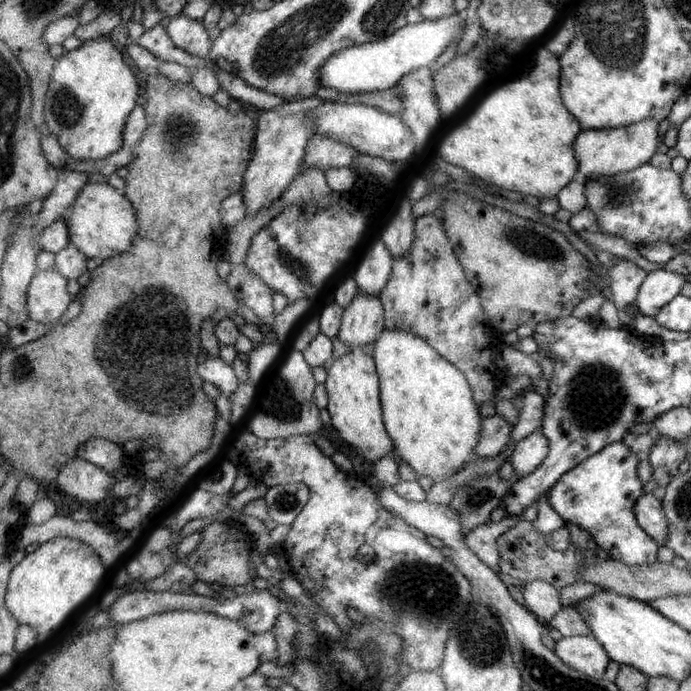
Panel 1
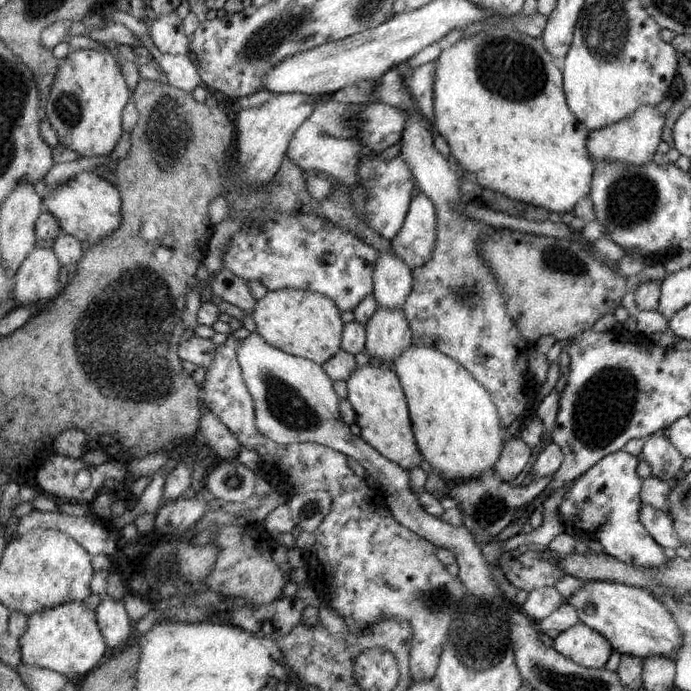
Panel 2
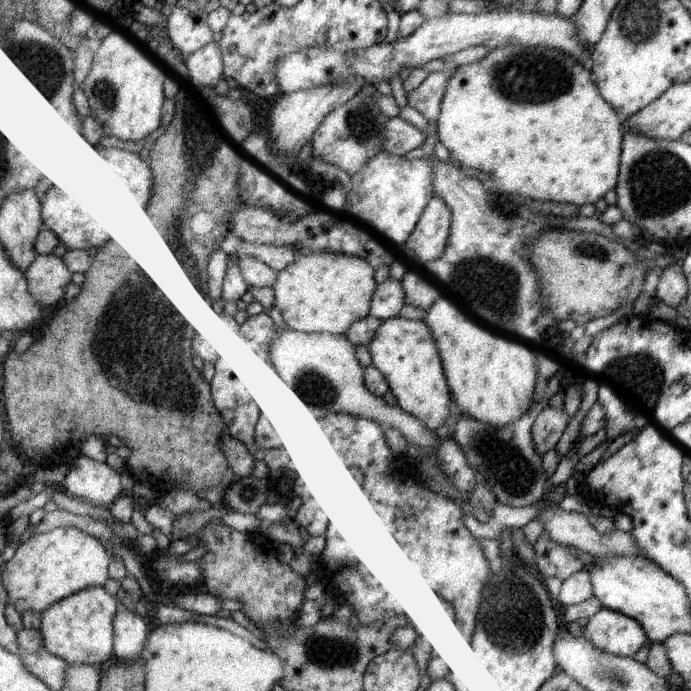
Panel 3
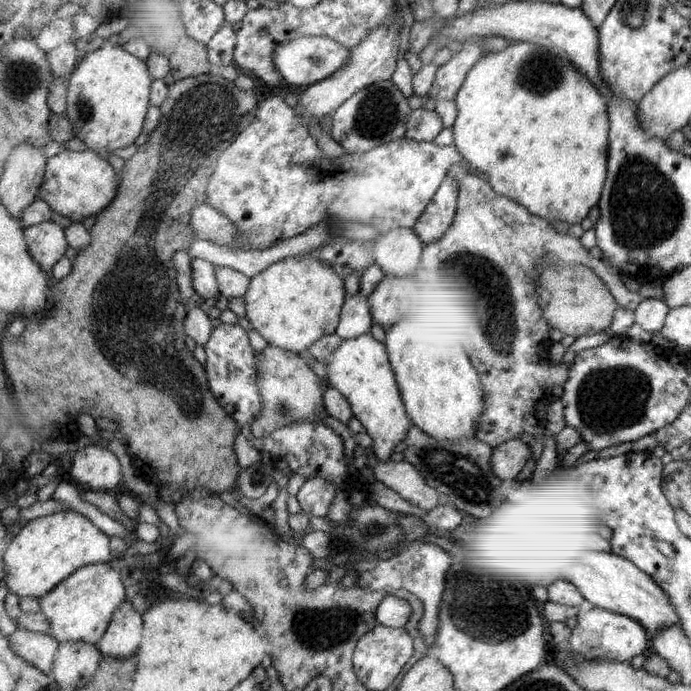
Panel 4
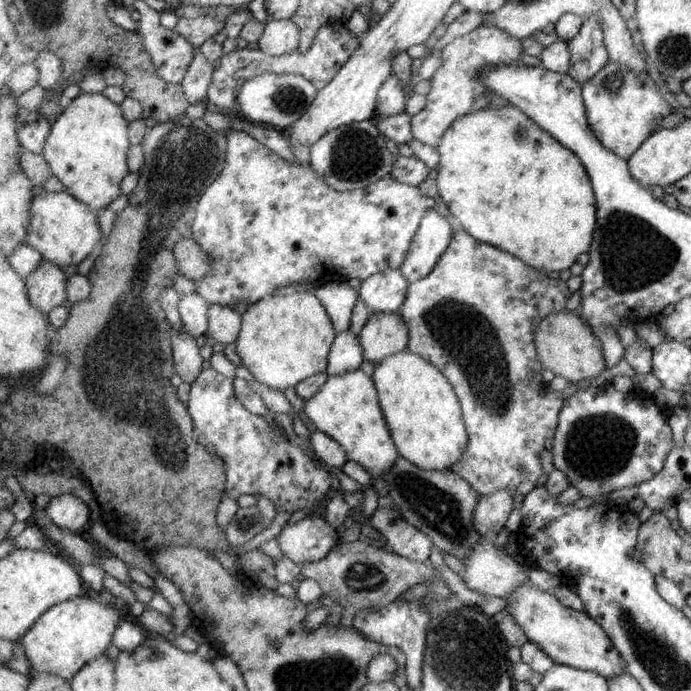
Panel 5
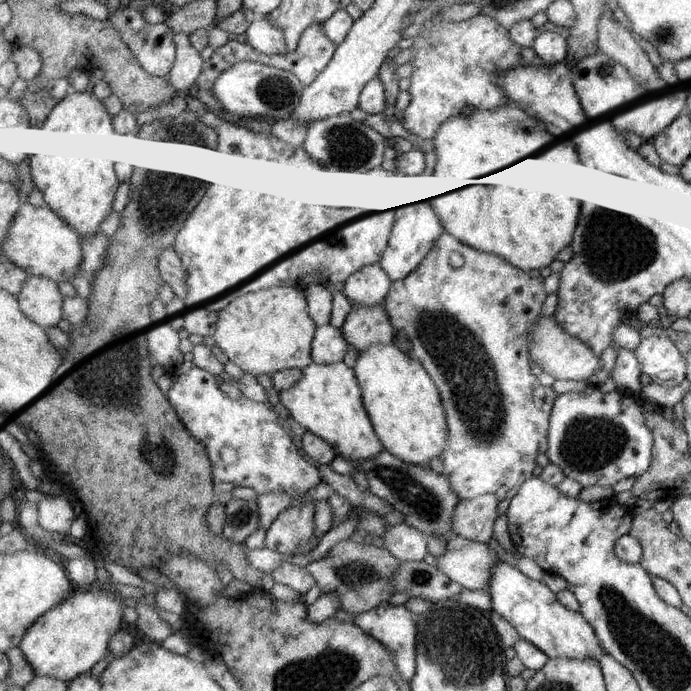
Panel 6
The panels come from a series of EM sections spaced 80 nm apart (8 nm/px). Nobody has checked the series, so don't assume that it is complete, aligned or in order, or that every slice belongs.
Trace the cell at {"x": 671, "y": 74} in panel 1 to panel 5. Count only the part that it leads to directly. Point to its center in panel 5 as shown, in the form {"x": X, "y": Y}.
{"x": 623, "y": 110}

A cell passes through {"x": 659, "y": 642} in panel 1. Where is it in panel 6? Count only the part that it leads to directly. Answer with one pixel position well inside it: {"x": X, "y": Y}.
{"x": 529, "y": 605}

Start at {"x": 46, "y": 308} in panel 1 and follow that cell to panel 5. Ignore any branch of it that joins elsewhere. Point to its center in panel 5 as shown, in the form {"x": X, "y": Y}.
{"x": 48, "y": 288}

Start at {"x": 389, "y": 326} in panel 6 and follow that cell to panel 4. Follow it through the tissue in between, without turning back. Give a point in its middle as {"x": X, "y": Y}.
{"x": 393, "y": 300}

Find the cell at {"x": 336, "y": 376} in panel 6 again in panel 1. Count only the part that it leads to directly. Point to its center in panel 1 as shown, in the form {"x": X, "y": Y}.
{"x": 356, "y": 408}

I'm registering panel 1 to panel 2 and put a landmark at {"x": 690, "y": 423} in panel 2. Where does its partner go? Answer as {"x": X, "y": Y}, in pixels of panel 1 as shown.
{"x": 690, "y": 415}

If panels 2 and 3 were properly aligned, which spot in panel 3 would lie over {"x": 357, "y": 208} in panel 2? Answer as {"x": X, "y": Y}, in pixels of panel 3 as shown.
{"x": 370, "y": 212}

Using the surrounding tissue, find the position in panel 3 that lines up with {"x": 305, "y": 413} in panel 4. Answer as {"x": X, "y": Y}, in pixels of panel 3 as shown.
{"x": 337, "y": 395}

